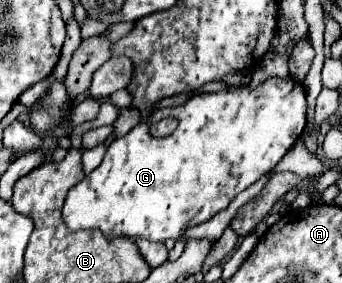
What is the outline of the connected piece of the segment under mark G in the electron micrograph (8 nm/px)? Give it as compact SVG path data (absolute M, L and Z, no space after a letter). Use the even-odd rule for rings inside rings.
M268 77L258 87L236 87L218 93L194 95L178 107L154 111L148 121L138 123L128 135L110 143L104 161L78 185L74 185L66 197L62 217L66 225L76 229L100 229L106 239L114 237L146 237L150 241L178 241L192 225L208 221L212 215L228 207L228 203L252 185L260 175L272 171L288 149L300 139L304 131L306 115L306 89L294 79ZM172 115L178 119L178 127L172 135L156 139L148 133L150 123L160 117Z

